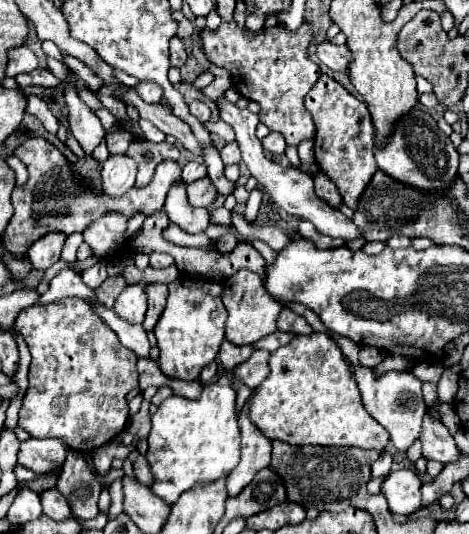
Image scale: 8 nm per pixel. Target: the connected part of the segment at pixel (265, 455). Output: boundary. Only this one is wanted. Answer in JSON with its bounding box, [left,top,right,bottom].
[226,390,272,496]

